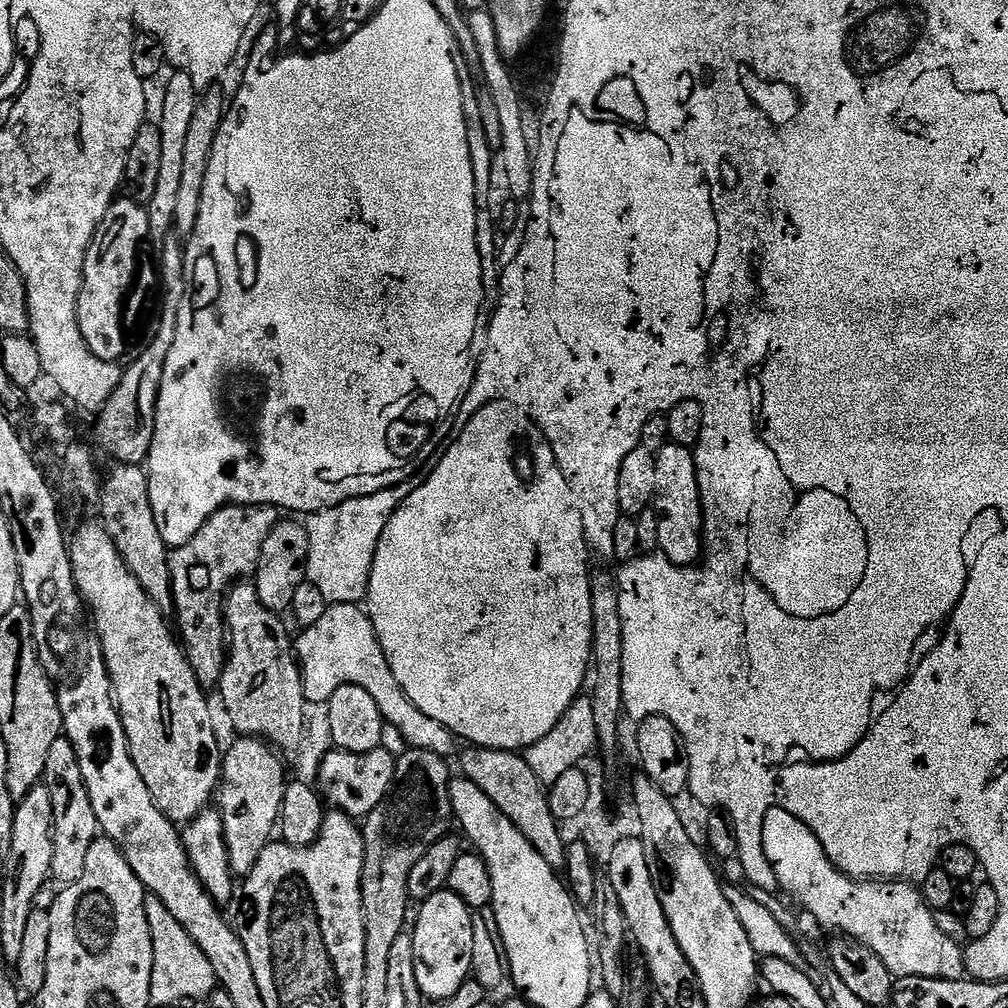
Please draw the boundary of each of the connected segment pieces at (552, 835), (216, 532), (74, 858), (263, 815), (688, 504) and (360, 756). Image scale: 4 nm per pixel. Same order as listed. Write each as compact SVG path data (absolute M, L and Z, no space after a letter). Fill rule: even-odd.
M468 746L459 753L460 768L463 779L474 782L485 791L486 796L510 818L542 858L550 862L550 866L557 870L564 870L567 866L567 847L559 834L560 825L550 810L548 788L530 770L527 759L519 751L507 752L501 748L478 748Z
M229 504L218 509L193 540L171 549L168 569L172 575L174 613L180 619L178 636L184 655L188 657L200 687L205 690L219 685L228 661L230 637L224 614L226 593L233 584L255 573L262 546L276 523L278 512L270 504Z
M63 734L54 742L54 746L50 746L42 784L48 789L52 799L51 879L57 880L60 886L67 886L82 878L86 870L86 853L97 838L98 825L86 782L82 778L82 770L78 766L78 754L68 737Z
M255 736L236 738L232 749L223 753L218 811L224 818L224 837L230 854L230 866L237 877L246 878L250 875L254 870L254 862L258 862L258 854L262 854L277 831L286 783L279 758L273 745Z
M668 442L656 453L656 498L659 551L670 562L692 566L701 559L704 550L704 511L696 477L696 457L693 449Z
M384 747L369 752L333 750L321 764L318 784L333 809L353 818L366 818L388 796L396 781L396 762L397 757Z

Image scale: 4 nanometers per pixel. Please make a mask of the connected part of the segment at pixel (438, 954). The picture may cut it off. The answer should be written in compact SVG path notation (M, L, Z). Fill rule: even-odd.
M447 890L434 894L419 905L420 912L414 930L414 974L425 999L435 1002L453 997L469 979L473 960L473 911Z

